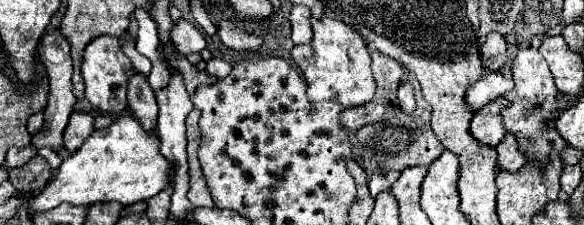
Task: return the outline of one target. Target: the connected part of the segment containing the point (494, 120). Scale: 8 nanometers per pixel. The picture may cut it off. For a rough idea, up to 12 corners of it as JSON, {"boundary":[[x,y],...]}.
{"boundary":[[500,97],[474,115],[476,141],[496,147],[506,137]]}

